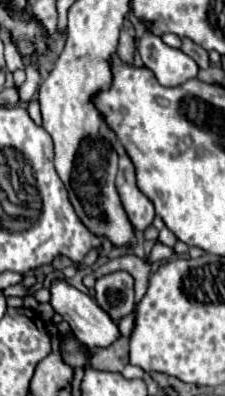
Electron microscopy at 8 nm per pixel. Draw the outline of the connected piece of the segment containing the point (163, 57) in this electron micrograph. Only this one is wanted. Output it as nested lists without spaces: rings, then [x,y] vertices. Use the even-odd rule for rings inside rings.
[[[144,30],[138,52],[146,68],[150,68],[162,86],[178,86],[190,78],[196,78],[198,64],[182,50],[166,46],[150,30]]]

